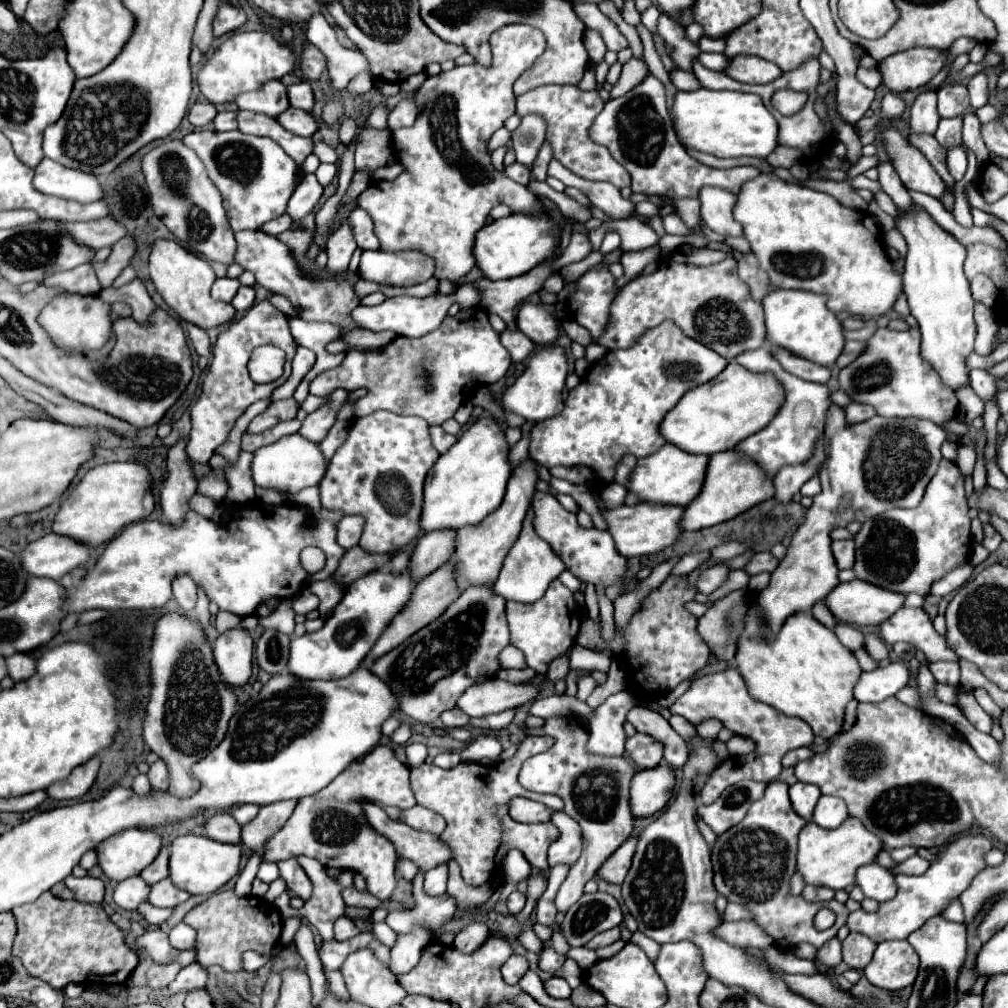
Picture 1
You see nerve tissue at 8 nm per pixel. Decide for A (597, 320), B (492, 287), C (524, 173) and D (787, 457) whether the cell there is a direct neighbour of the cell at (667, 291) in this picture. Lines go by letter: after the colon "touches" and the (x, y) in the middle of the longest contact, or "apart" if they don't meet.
A: touches (608, 316)
B: apart
C: apart
D: touches (750, 349)

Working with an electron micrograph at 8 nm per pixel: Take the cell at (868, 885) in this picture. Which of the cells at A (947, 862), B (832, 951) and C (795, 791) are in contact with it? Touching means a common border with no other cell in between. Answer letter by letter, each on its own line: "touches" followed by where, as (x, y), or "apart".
A: touches (894, 894)
B: apart
C: apart

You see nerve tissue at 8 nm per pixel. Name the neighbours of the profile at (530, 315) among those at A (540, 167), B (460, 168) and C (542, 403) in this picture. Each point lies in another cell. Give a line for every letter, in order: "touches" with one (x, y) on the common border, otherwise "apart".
A: apart
B: apart
C: touches (546, 345)

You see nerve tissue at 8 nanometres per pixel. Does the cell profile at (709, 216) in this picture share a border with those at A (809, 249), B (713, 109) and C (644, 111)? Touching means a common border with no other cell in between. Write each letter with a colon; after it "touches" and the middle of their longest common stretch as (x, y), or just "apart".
A: touches (734, 217)
B: apart
C: touches (716, 186)

